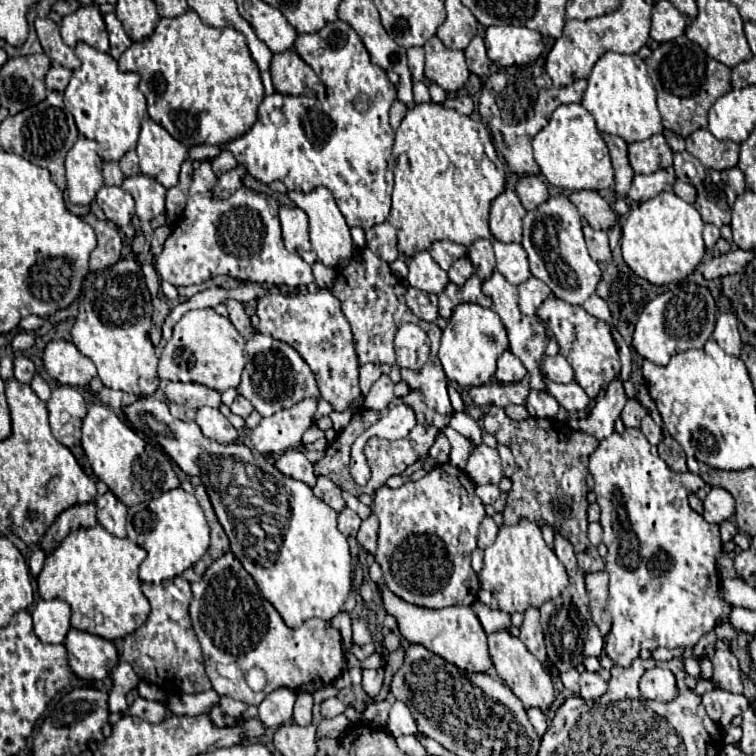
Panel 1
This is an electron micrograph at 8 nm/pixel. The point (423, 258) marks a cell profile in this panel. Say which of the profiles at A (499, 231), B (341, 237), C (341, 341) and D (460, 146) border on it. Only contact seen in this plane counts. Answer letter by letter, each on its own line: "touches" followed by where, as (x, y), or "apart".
A: apart
B: apart
C: apart
D: touches (417, 253)

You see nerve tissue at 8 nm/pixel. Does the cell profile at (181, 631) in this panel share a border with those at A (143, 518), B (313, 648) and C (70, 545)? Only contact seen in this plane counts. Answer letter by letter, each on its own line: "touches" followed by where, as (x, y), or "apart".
A: touches (161, 581)
B: touches (197, 638)
C: touches (147, 616)

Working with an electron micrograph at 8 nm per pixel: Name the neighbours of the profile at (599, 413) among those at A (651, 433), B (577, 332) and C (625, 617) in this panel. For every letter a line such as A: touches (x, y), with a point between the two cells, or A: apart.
A: apart
B: touches (609, 383)
C: touches (607, 436)

